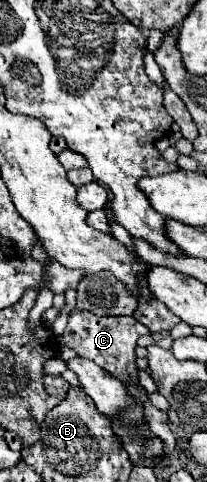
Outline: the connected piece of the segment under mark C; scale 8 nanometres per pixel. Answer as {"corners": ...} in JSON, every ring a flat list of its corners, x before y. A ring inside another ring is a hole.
{"corners":[[72,312,68,318,68,326,64,330,64,336,60,336,60,344,66,344,74,348,82,358,88,358,102,366,106,372,118,376,126,384,126,356,134,356,136,340,144,334,150,334,150,330,134,320,132,316,108,316,100,318,90,312]]}

